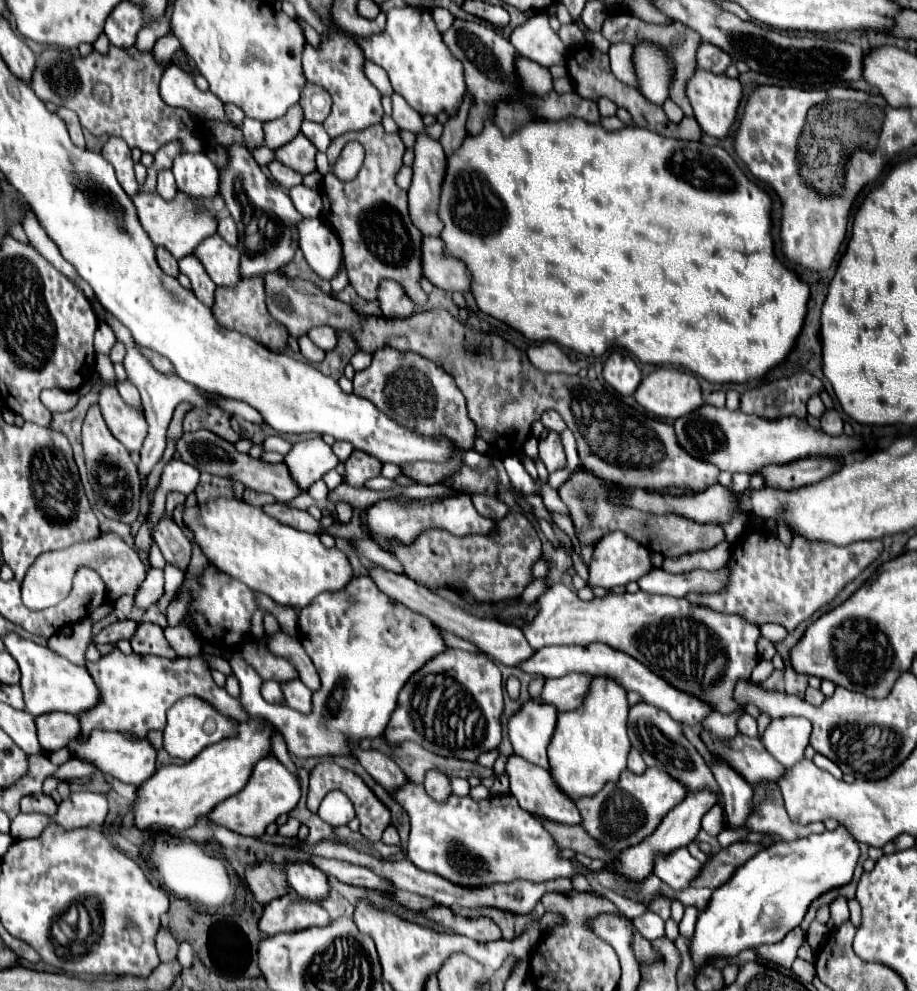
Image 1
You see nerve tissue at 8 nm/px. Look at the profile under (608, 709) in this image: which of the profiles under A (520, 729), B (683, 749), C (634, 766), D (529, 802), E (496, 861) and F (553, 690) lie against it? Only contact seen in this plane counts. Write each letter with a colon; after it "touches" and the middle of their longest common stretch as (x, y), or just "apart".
A: touches (549, 741)
B: touches (626, 727)
C: touches (626, 757)
D: touches (559, 788)
E: apart
F: touches (583, 699)

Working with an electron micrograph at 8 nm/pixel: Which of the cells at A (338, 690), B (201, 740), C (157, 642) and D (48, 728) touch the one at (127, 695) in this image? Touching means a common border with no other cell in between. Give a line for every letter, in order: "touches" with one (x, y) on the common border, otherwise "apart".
A: touches (244, 707)
B: touches (202, 700)
C: touches (155, 655)
D: touches (78, 725)

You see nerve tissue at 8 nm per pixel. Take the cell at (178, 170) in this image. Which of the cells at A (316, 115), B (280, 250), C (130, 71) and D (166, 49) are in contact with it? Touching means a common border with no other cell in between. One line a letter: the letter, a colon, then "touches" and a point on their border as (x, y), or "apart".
A: apart
B: touches (218, 180)
C: touches (192, 152)
D: apart

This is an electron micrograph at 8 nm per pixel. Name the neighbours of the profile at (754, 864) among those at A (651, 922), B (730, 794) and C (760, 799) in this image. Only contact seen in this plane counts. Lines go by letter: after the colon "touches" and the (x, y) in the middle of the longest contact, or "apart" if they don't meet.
A: apart
B: apart
C: touches (804, 836)

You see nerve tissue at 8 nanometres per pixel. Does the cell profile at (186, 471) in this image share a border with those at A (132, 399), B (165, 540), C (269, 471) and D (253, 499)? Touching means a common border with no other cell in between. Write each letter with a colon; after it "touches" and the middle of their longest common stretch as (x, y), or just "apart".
A: apart
B: touches (156, 523)
C: touches (190, 464)
D: apart

